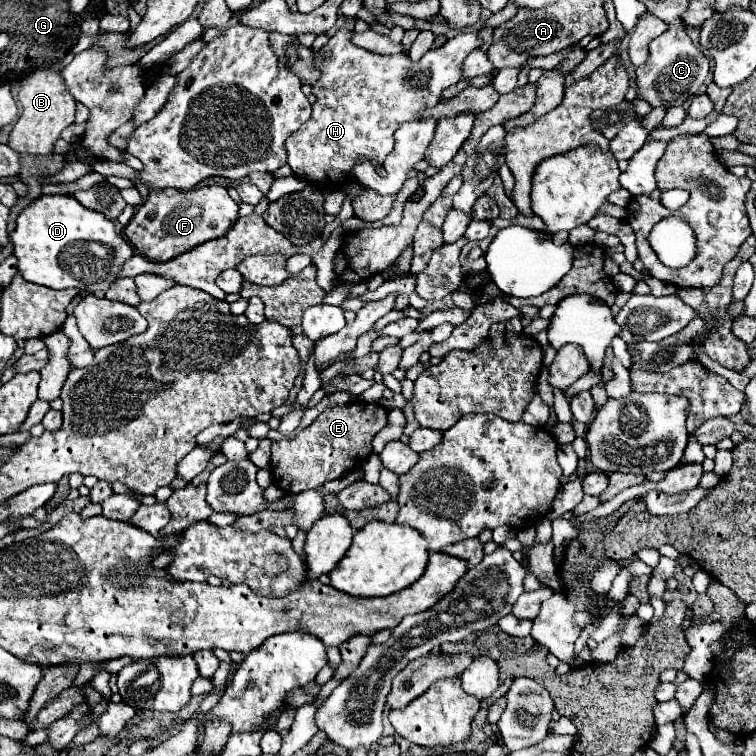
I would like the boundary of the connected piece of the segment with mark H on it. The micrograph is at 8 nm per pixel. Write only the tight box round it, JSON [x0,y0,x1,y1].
[287,28,481,188]

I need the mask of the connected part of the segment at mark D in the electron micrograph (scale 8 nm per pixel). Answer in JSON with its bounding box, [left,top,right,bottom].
[11,196,135,292]

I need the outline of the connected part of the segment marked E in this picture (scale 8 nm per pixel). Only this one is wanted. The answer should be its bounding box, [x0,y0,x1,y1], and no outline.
[271,400,387,494]

